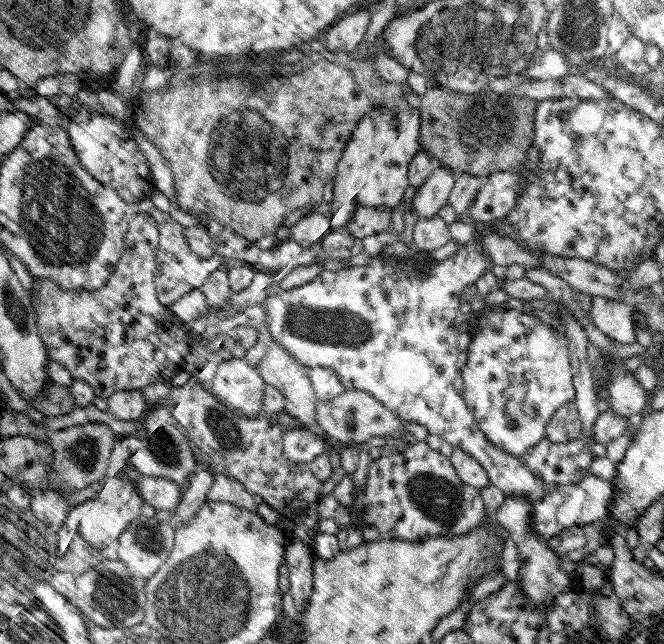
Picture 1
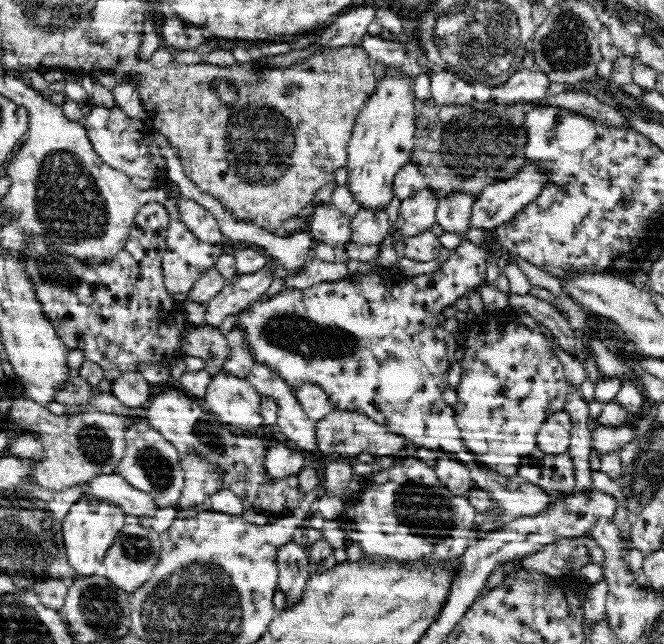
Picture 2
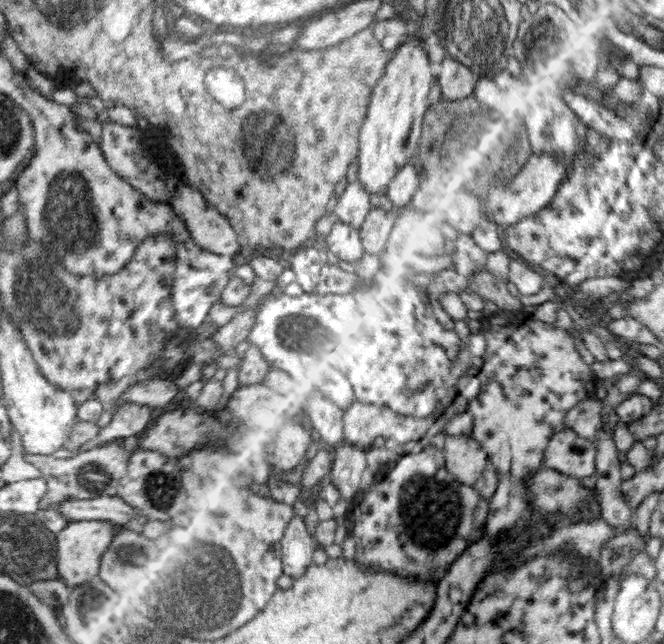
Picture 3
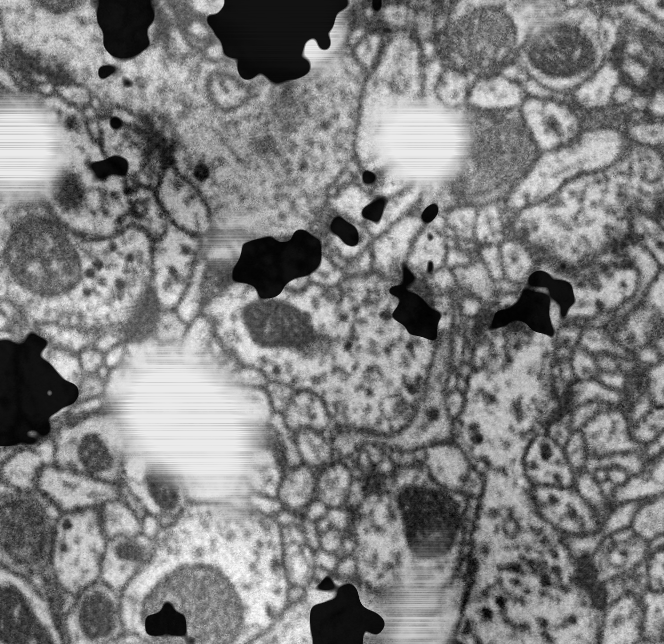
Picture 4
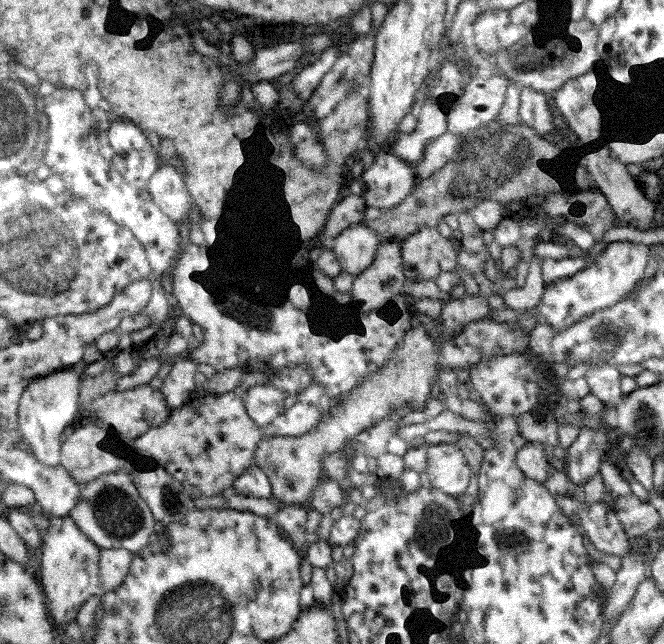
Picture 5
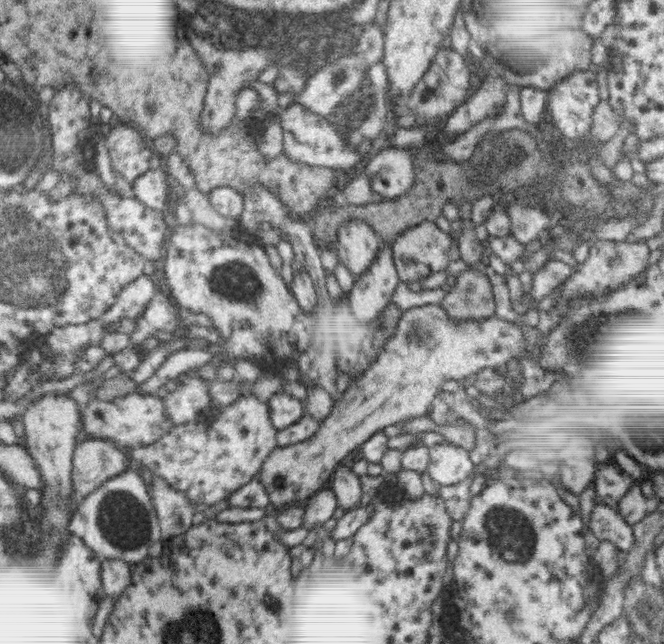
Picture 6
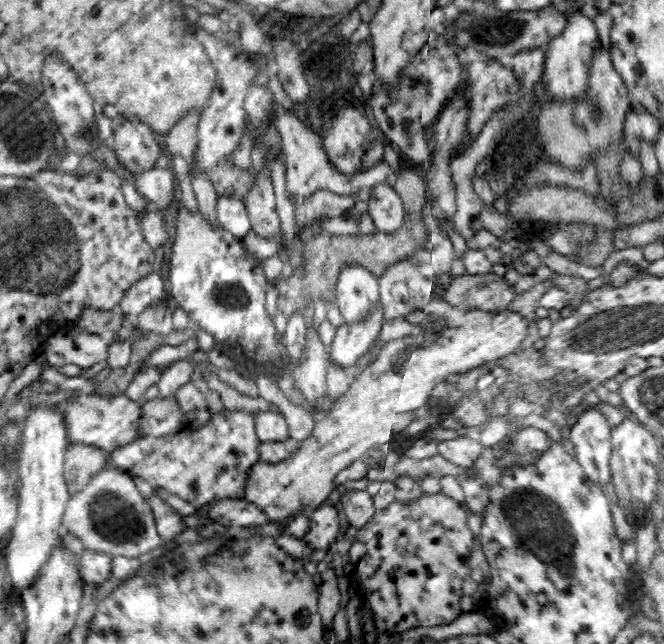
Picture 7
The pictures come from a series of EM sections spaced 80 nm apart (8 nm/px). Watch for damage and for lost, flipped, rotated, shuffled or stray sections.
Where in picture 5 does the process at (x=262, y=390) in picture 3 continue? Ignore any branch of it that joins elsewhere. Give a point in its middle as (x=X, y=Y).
(x=265, y=402)

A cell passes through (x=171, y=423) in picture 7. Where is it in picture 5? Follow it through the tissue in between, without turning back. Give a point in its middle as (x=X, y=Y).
(x=179, y=386)

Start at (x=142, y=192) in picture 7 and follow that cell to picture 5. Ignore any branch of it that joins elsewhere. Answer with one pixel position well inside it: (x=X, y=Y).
(x=169, y=192)

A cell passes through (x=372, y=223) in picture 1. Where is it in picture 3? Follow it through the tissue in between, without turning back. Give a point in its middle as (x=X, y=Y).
(x=375, y=231)

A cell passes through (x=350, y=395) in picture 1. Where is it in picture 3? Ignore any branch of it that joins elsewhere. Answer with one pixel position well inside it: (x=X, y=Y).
(x=362, y=425)

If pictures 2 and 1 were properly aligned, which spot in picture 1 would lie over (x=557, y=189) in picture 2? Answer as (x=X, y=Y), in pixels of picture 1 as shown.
(x=567, y=176)

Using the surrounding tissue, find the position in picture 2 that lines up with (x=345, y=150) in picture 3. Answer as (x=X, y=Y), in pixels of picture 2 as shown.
(x=337, y=152)

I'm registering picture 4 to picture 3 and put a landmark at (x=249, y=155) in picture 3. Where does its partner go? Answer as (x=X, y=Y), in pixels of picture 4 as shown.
(x=240, y=151)

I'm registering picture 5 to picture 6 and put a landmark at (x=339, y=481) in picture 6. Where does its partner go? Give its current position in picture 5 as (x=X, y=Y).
(x=337, y=478)

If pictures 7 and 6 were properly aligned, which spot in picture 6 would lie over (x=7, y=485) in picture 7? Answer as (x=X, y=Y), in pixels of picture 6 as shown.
(x=21, y=491)

